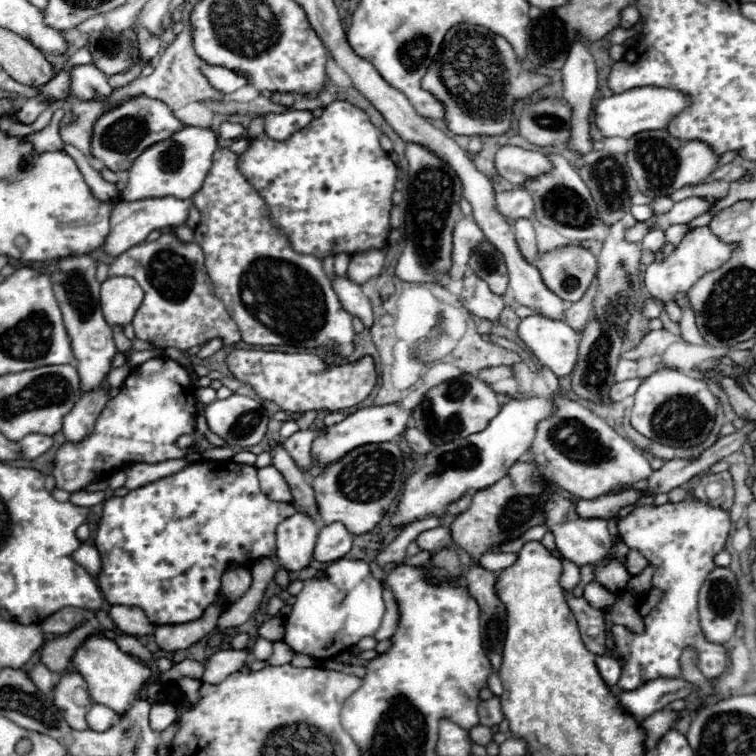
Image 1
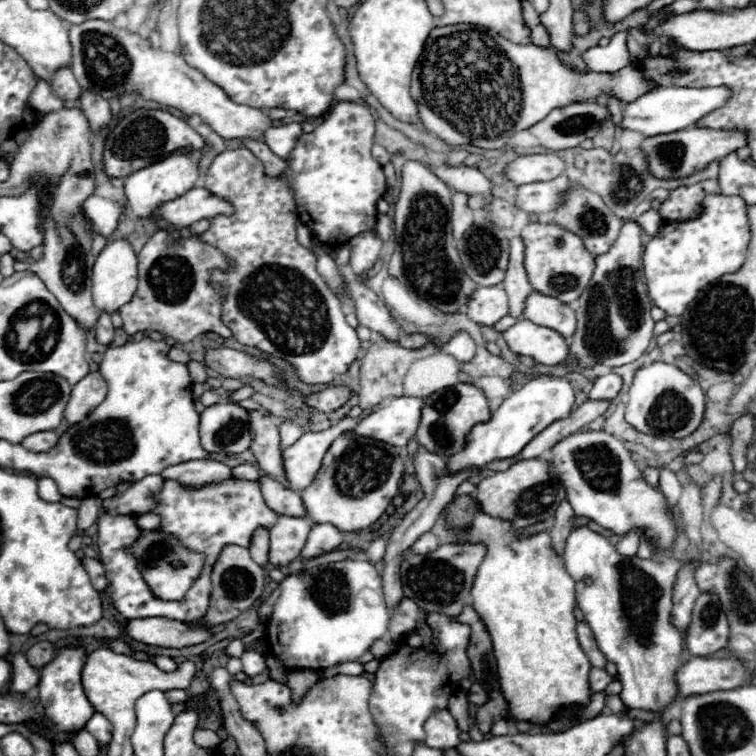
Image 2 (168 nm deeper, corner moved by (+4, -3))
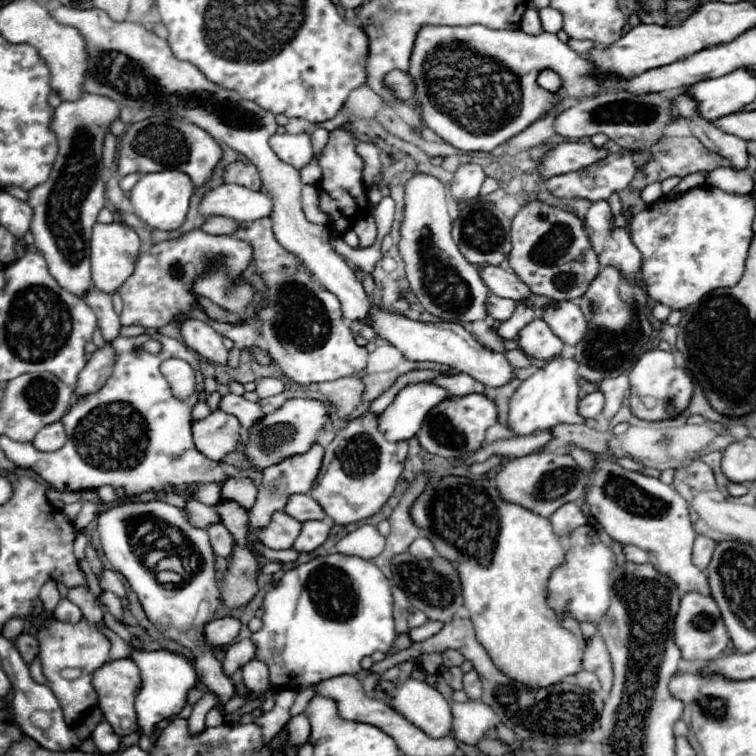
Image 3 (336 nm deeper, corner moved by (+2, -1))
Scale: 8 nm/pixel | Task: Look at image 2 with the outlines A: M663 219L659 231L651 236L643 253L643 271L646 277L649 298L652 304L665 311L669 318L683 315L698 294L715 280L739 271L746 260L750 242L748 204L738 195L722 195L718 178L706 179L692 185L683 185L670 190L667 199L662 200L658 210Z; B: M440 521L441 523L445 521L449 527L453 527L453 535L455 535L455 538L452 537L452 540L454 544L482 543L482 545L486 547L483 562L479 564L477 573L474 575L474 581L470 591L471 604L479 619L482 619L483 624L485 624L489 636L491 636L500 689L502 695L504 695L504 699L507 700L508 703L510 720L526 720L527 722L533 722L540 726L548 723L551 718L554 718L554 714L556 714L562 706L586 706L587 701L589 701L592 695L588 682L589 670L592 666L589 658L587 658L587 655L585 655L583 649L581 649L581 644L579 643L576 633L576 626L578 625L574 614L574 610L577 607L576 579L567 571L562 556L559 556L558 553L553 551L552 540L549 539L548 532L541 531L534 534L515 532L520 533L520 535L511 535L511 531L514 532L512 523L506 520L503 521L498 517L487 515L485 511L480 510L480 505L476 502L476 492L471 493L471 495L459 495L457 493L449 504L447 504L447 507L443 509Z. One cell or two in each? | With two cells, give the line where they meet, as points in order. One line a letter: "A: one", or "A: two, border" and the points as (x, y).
A: two, border (719, 193), (708, 194), (701, 201), (700, 210), (690, 218), (684, 220), (663, 220)
B: one

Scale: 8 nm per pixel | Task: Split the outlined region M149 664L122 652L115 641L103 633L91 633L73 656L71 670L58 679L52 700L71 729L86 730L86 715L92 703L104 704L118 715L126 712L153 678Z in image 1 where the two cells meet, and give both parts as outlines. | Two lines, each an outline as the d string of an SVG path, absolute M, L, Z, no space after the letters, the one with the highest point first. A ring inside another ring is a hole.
M91 633L83 641L73 656L71 668L83 676L90 692L92 703L104 704L118 715L126 712L136 698L145 690L146 684L153 678L149 664L122 652L115 641L103 633Z
M73 669L58 679L52 700L71 729L86 730L86 715L92 704L87 683Z

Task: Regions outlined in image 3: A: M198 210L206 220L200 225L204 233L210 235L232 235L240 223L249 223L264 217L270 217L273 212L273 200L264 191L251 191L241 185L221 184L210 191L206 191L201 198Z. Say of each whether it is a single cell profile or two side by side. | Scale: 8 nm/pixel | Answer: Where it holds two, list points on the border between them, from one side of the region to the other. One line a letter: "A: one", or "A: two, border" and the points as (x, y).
A: two, border (206, 218), (213, 215), (228, 216), (239, 224)

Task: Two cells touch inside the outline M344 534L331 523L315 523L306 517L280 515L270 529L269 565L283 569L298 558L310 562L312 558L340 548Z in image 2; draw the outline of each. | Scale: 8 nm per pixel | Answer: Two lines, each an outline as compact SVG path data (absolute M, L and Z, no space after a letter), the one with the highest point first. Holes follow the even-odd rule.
M280 515L270 529L269 565L283 569L300 558L311 525L306 517Z
M312 522L307 542L301 549L300 558L310 562L312 558L340 548L344 534L331 523Z

